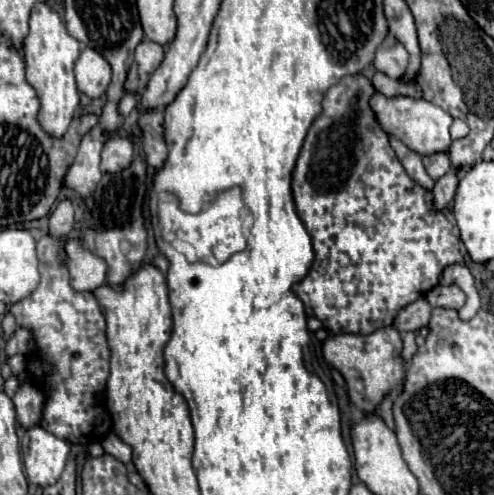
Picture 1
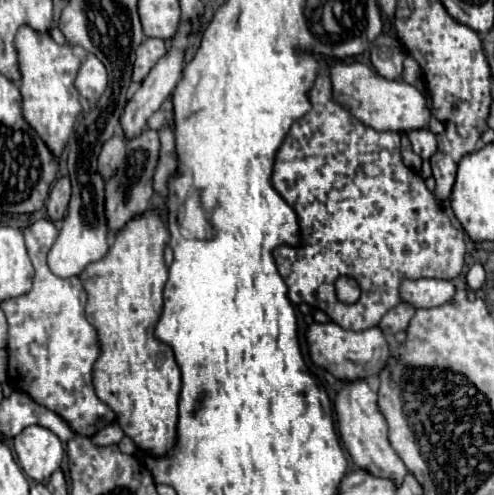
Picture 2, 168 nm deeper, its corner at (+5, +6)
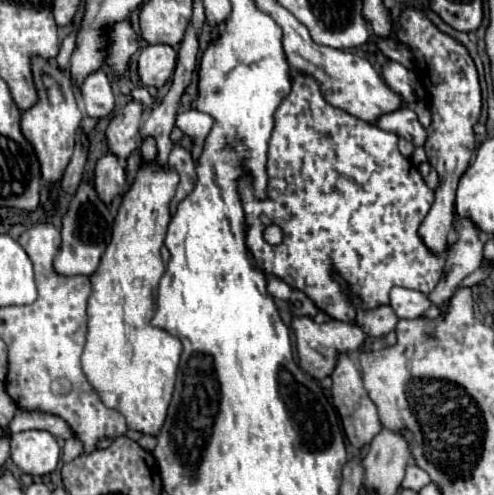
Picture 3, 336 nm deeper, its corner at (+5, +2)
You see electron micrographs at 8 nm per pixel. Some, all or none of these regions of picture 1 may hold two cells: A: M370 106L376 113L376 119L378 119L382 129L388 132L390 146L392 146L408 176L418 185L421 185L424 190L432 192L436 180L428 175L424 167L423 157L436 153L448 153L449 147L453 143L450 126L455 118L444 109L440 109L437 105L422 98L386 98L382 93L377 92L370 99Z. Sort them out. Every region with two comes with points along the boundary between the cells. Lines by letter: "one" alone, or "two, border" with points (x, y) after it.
A: two, border (389, 134), (393, 134), (422, 157)

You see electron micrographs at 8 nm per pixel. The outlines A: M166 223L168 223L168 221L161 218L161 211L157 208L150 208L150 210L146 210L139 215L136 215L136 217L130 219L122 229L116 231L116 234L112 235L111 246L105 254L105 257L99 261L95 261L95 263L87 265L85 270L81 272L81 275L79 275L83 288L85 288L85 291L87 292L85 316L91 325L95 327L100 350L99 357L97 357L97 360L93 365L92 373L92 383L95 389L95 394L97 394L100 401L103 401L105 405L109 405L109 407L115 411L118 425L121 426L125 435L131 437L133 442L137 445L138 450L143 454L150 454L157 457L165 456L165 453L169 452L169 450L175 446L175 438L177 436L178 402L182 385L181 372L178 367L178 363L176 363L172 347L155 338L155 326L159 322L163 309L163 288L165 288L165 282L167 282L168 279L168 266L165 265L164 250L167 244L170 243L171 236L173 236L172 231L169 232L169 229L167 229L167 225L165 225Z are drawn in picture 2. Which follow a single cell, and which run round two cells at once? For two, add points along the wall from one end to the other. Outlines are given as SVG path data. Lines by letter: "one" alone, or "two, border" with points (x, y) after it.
A: one

